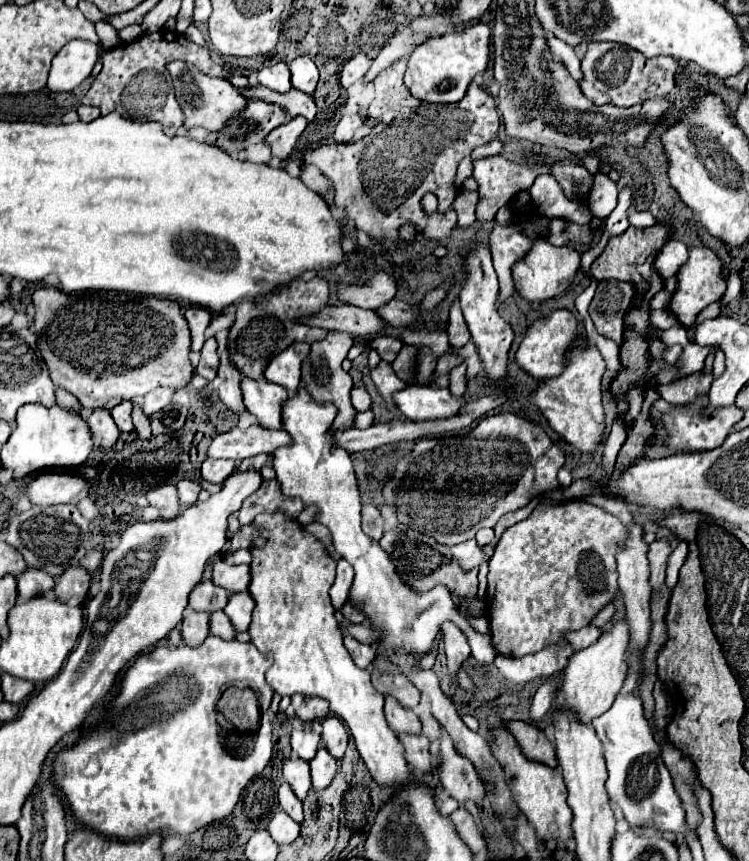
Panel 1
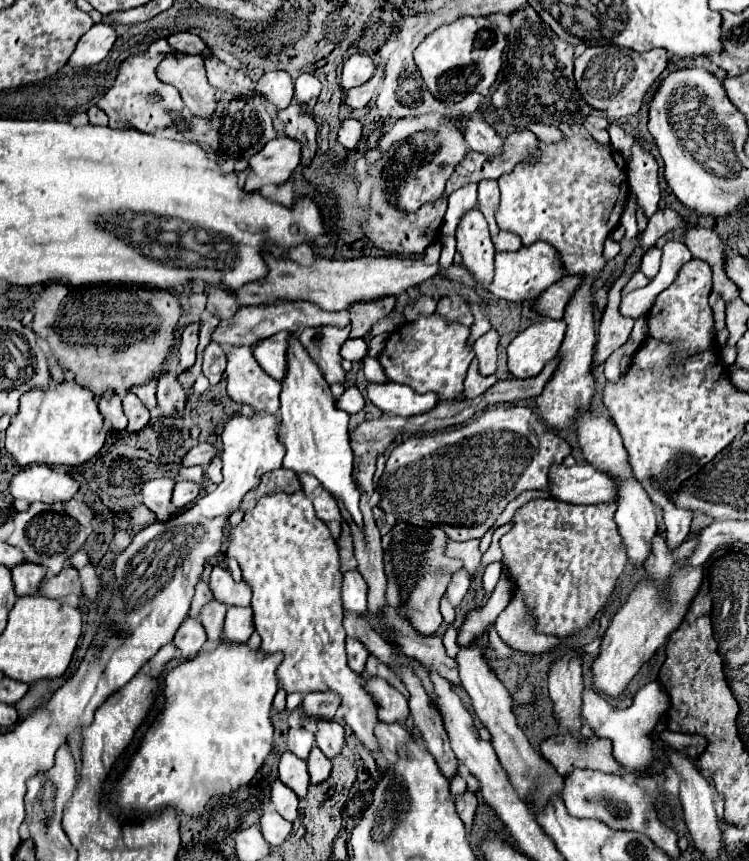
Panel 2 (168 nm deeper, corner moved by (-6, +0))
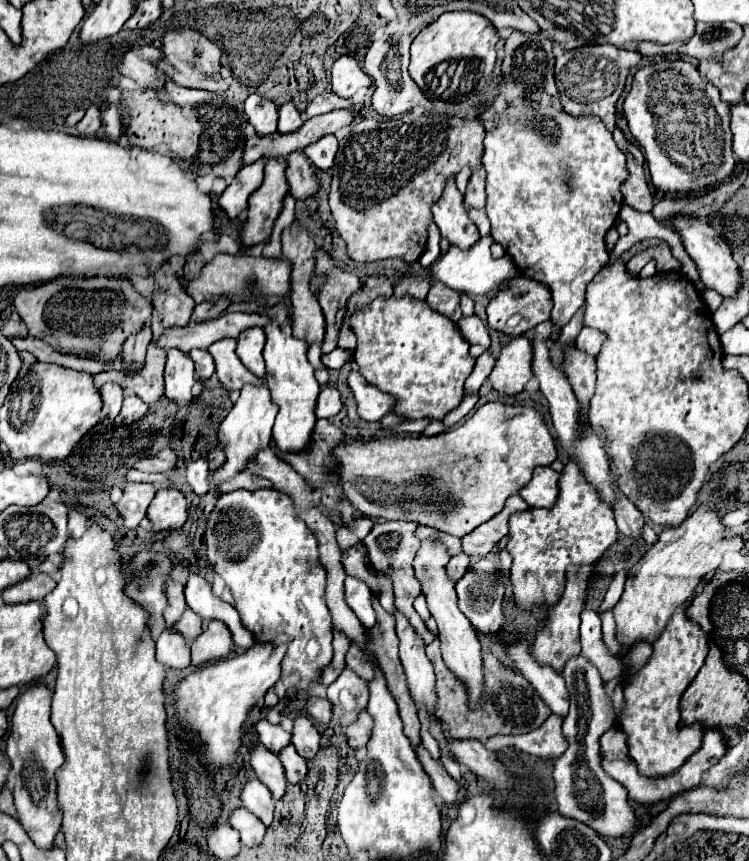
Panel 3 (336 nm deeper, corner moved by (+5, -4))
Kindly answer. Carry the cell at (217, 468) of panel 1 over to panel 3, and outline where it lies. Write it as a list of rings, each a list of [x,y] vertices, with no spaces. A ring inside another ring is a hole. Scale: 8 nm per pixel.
[[[195,460],[187,466],[187,482],[191,486],[191,490],[195,494],[207,494],[209,492],[209,484],[207,484],[207,476],[209,476],[209,464],[207,460]]]

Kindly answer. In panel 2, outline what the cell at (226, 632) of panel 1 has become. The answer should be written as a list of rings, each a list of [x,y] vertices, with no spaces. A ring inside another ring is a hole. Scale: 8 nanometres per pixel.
[[[208,602],[200,610],[200,622],[208,636],[206,646],[210,646],[210,648],[220,642],[220,630],[224,628],[224,614],[226,614],[226,606],[220,606],[218,602]]]

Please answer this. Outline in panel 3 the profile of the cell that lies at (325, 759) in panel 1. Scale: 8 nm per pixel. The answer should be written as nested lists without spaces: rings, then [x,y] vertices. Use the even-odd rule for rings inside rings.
[[[289,744],[281,754],[279,754],[285,774],[287,774],[287,782],[289,784],[297,784],[307,776],[307,760],[301,758],[297,754],[297,750],[293,750],[293,744]]]

